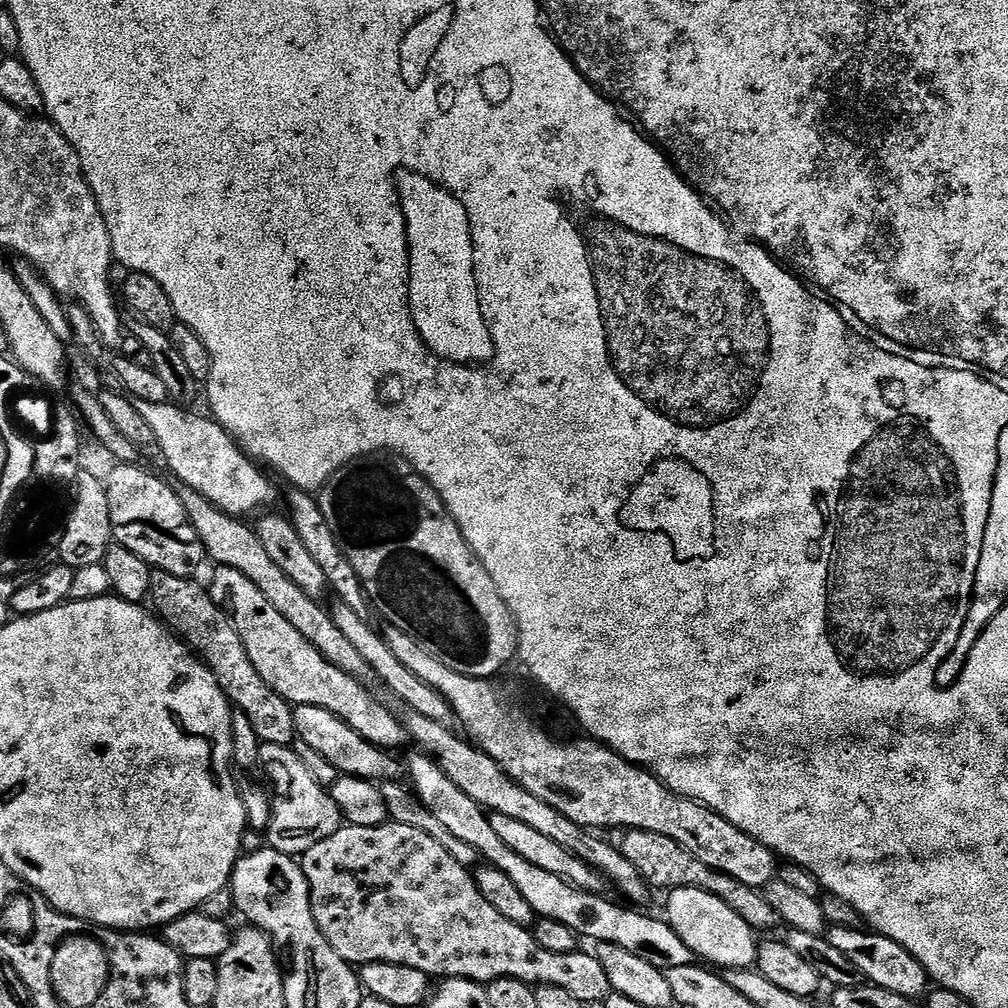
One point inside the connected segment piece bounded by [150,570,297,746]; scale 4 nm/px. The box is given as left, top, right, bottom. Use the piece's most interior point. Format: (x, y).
(187, 608)

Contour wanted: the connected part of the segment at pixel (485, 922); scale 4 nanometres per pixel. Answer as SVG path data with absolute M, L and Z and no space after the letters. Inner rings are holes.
M385 822L378 826L342 826L330 838L322 838L302 857L302 867L306 874L306 882L310 886L310 898L314 910L314 922L318 922L318 930L334 946L340 957L353 966L363 966L374 962L394 962L398 966L414 966L414 970L422 970L429 978L455 978L457 980L475 980L476 983L487 985L494 980L525 980L527 984L537 986L553 984L568 990L570 994L581 1000L585 1006L599 1005L612 991L610 978L606 978L606 970L602 970L602 962L591 951L577 950L572 953L551 953L536 941L533 933L527 927L515 925L504 917L480 893L479 886L473 873L462 862L451 857L428 833L415 829L414 826L402 825L395 822Z

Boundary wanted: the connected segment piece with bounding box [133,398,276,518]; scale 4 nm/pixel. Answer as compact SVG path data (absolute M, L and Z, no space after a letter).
M134 398L133 404L181 485L198 490L214 506L241 518L248 518L251 512L259 513L264 510L259 508L275 498L273 484L260 472L257 463L213 417L194 414L174 402L152 403Z

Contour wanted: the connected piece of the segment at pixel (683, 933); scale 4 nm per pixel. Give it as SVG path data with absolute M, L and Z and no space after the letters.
M673 888L667 896L668 925L675 930L678 938L682 938L682 942L690 946L695 957L701 961L709 960L709 962L704 961L709 965L717 964L712 966L720 970L750 968L755 965L757 933L722 898L701 888Z

